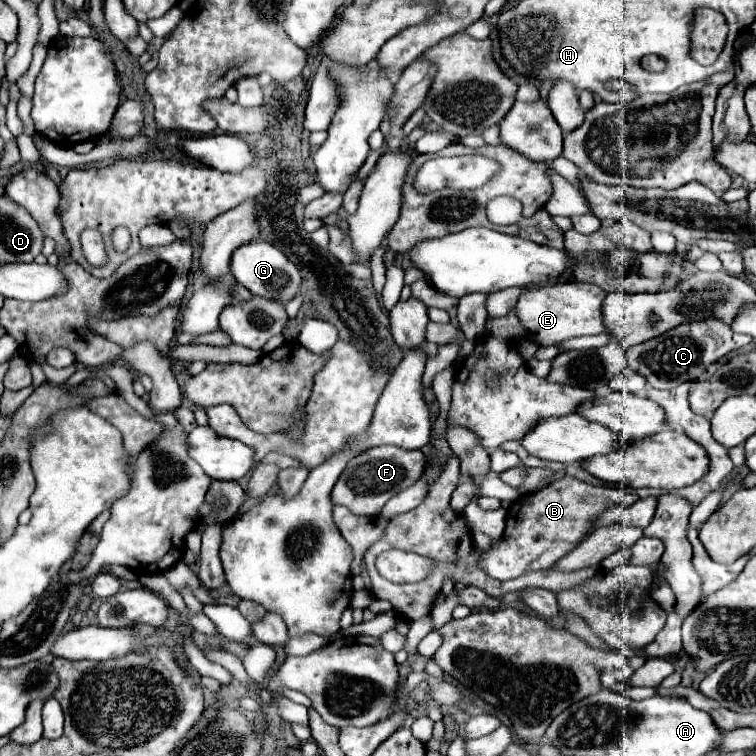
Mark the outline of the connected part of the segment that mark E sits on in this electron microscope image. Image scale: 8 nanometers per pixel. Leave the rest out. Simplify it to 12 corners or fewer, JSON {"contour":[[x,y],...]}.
{"contour":[[595,283],[523,291],[517,319],[535,345],[605,331]]}

